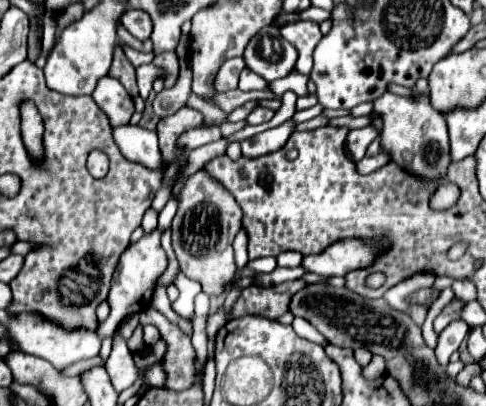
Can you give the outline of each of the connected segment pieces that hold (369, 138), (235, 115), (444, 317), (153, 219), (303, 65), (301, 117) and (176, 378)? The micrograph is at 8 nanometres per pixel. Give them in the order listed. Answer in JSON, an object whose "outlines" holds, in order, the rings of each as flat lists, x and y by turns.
{"outlines":[[[367,126,367,128,361,128,361,130,351,130,351,132,347,134,347,142,345,142,349,156,351,156,355,162,357,162,359,158,363,158,367,146,369,146,377,136,379,136,379,134,377,134,377,130,375,130,373,126]],[[251,100,251,102,247,102,247,104,239,106,239,108,235,108,235,110,229,114,229,120,231,120,231,122,245,120,245,118,251,114,251,110,253,110,255,106,259,106,259,102,257,102,257,100]],[[453,300,453,302,435,318,435,332,437,332,437,334,443,332,445,326,447,326,451,320,459,318,459,310,461,310,461,308,463,308,463,304,457,302,457,300]],[[149,208,149,210,147,210,147,214,143,216,141,228,143,228,143,232,145,232,145,234,147,234,147,232,157,230,157,212,155,212,153,208]],[[295,22,293,30,281,30,283,38,287,38,299,52,295,72,309,74,313,68,313,50,321,40,321,30,317,22]],[[318,103,315,106,302,110,302,111,296,111,295,114,292,117,292,120,298,124,307,120,310,120,322,113,322,107]],[[153,306,145,308,139,314,141,326,153,324,159,328,161,338,167,340,167,358,165,370,169,374,167,388,171,390,187,390,195,384,195,350,191,346,191,338,183,334,177,326,173,326,163,314,159,314]]]}

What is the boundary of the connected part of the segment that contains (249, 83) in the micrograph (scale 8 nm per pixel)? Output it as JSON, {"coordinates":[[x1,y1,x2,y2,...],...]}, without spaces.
{"coordinates":[[245,68,245,70,241,72,241,78,239,78,239,90,243,90,243,92,251,92,251,90,271,92,271,90,269,90,269,82,263,80,261,76,255,76,255,72,251,72,249,68]]}

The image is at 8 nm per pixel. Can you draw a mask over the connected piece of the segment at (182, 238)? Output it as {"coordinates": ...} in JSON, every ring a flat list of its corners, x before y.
{"coordinates":[[203,170,189,176,177,194,177,214,171,224,173,234,173,250,181,264,181,272,203,284,205,294,221,294,223,286,231,282,235,274,233,262,233,236,241,228,241,208,235,198,211,176]]}

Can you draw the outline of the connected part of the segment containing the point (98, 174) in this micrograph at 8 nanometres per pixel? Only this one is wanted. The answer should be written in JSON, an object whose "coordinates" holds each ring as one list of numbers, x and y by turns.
{"coordinates":[[87,156,87,170,93,178,103,178,109,170,107,156]]}

